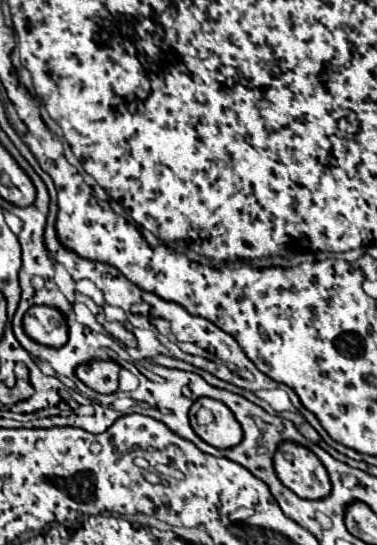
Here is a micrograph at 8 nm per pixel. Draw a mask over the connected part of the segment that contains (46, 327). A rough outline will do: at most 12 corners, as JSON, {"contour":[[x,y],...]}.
{"contour":[[32,306],[24,330],[50,348],[68,342],[58,308]]}

